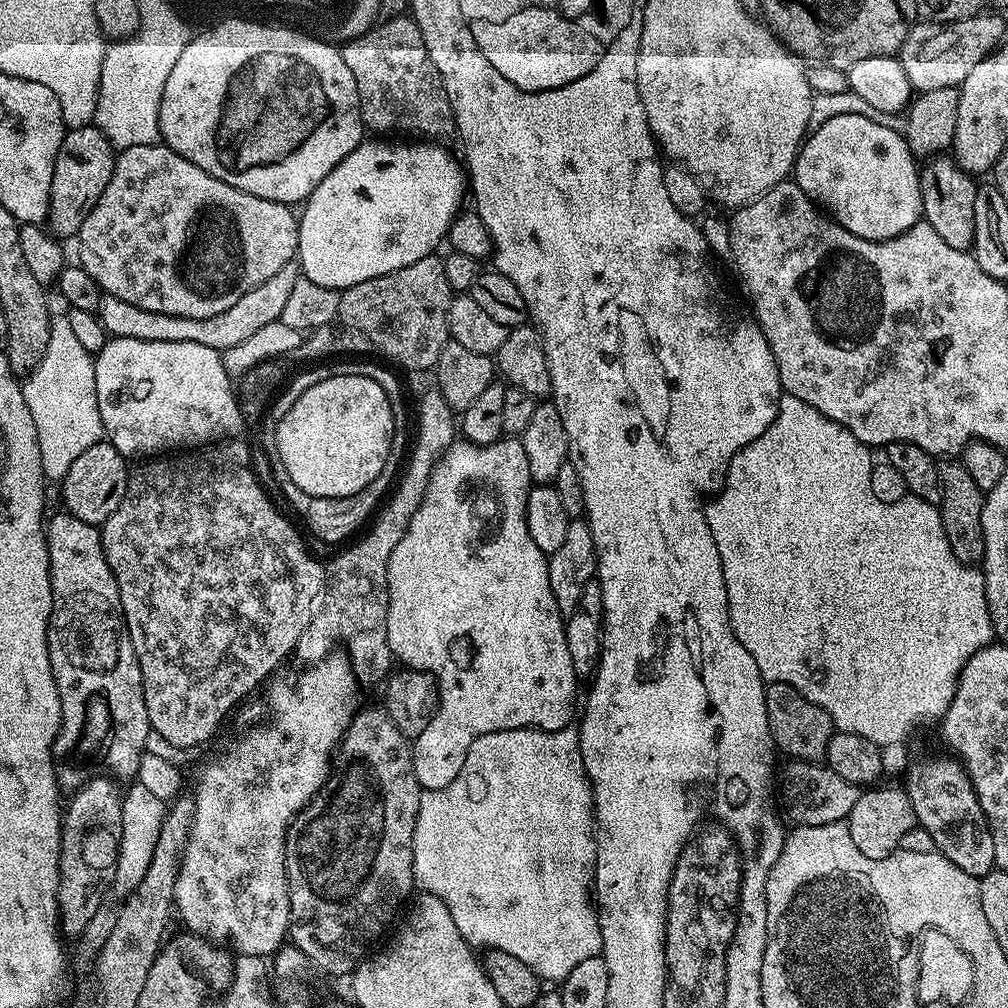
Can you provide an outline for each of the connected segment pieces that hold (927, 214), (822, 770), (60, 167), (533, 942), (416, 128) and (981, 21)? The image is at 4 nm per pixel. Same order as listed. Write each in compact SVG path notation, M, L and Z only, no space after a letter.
M951 155L931 157L928 165L920 168L920 189L922 190L922 216L934 231L954 250L969 251L974 242L974 198L977 181L965 172Z
M789 759L778 776L778 796L787 819L796 826L826 826L847 821L854 802L858 802L861 789L834 774L823 763Z
M89 126L65 131L54 162L54 182L50 182L52 210L46 221L57 237L75 237L79 233L82 222L86 222L86 214L94 210L98 198L102 198L102 190L106 190L106 182L110 182L110 174L114 174L117 155L117 149L100 128Z
M569 726L557 732L543 732L537 728L519 728L518 730L498 730L482 734L470 742L466 762L458 770L458 778L450 786L438 790L424 790L420 793L420 805L416 815L416 829L412 835L412 875L417 885L421 884L424 892L434 894L446 902L458 934L473 949L488 949L517 956L530 966L530 970L541 981L556 980L562 982L586 958L594 958L602 952L602 934L594 907L594 885L596 882L596 825L592 806L592 781L589 780L582 754L580 753L580 733Z
M411 15L381 19L367 32L347 41L342 51L346 67L350 69L350 74L354 74L354 82L358 86L360 118L369 133L401 132L404 135L401 137L423 138L428 142L444 142L447 136L450 138L456 136L456 119L452 113L450 98L446 94L446 86L442 86L442 78L434 62L430 62L426 42Z
M981 14L945 24L916 22L908 31L906 42L902 42L898 59L902 70L906 72L906 78L917 93L959 88L966 74L970 74L970 70L974 70L982 58L989 56L1005 36L1004 20L1000 16Z

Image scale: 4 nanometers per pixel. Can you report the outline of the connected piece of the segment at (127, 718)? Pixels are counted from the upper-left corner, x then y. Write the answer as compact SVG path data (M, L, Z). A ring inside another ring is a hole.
M67 510L58 513L46 524L52 583L48 649L54 682L58 686L58 698L62 702L62 722L54 752L60 759L60 783L68 790L79 788L89 779L88 760L96 770L103 770L117 781L131 781L139 770L140 757L149 747L150 725L146 714L142 670L138 654L134 654L134 646L130 642L118 582L104 557L100 534L101 529L97 525L82 522L82 518L74 518Z

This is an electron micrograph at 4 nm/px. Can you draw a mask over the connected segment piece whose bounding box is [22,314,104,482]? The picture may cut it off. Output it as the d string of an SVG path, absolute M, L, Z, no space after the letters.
M57 315L50 326L46 358L38 362L33 372L27 373L22 384L26 406L30 410L30 418L34 418L34 430L38 434L42 470L49 481L63 481L74 458L90 450L90 446L101 443L104 436L102 418L98 414L95 365L93 353L86 351L78 342L67 315Z

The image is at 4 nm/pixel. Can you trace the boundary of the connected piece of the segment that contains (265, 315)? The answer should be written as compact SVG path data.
M297 261L286 262L286 266L282 266L281 270L278 270L273 277L254 287L249 294L244 294L242 298L230 306L229 310L214 314L213 317L209 318L180 318L178 315L145 310L134 303L125 302L108 293L101 297L98 315L105 332L111 337L138 338L139 341L196 342L198 345L209 346L211 349L223 352L230 346L236 346L247 340L263 326L278 320L299 279L300 271Z

